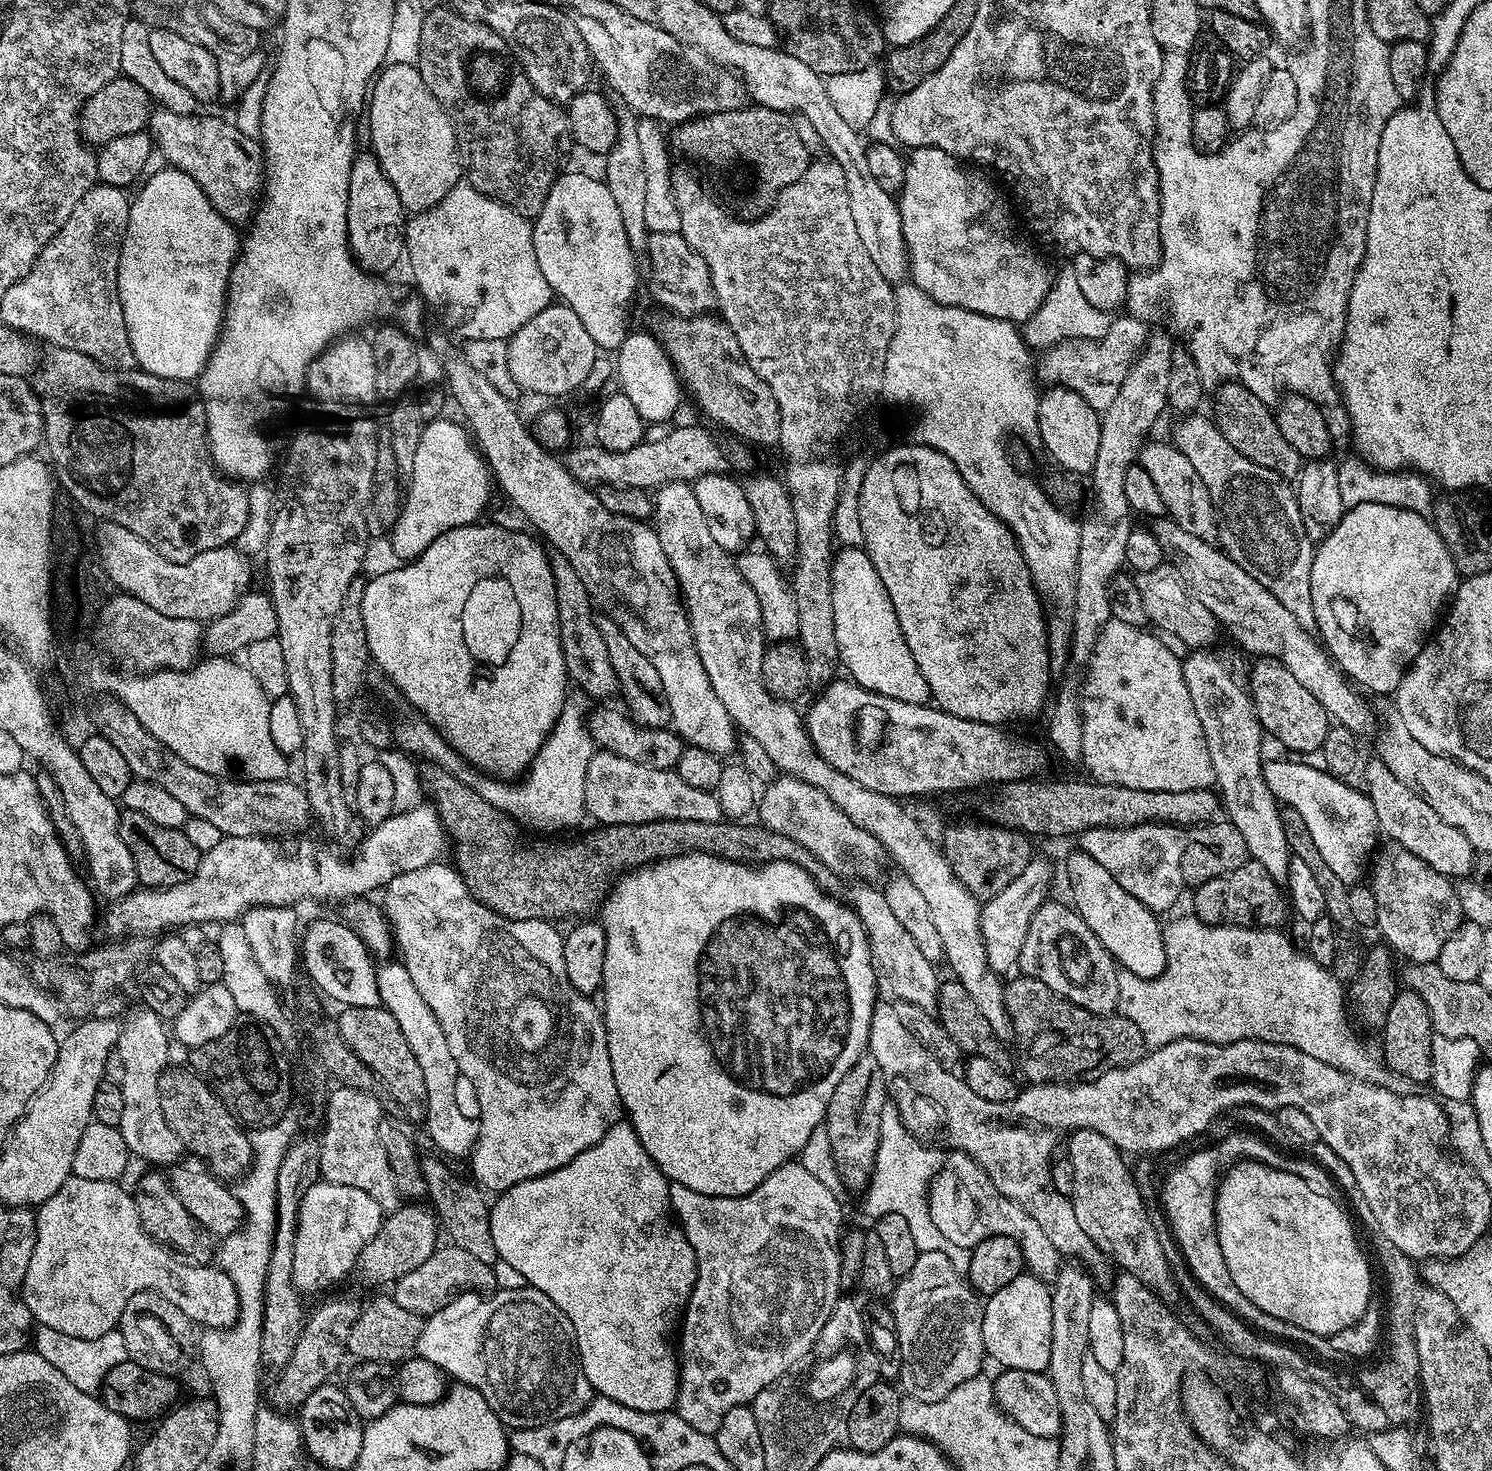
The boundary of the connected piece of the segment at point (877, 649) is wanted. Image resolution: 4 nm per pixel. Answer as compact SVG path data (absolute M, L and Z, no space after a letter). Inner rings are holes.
M848 546L840 551L832 561L832 601L836 641L843 656L843 667L844 664L848 667L847 675L878 694L924 704L930 696L928 683L910 654L910 646L906 646L906 638L898 626L898 614L894 614L894 602L890 602L890 594L886 594L886 586L882 586L874 562L870 562L860 546ZM856 652L860 652L860 656L856 656Z

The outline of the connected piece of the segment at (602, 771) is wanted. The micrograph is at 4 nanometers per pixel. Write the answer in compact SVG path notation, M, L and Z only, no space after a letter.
M593 751L590 764L586 766L586 788L584 790L584 811L596 819L600 826L609 824L641 824L655 820L689 820L690 822L718 822L722 818L720 803L715 791L698 790L686 782L675 770L638 766L630 758L622 758L614 752Z

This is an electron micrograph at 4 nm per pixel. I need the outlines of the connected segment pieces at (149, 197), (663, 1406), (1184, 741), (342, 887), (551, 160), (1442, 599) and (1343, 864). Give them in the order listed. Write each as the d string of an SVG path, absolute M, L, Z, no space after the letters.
M165 166L160 172L149 175L139 185L139 188L140 193L137 196L133 195L130 200L132 209L118 262L118 294L122 302L122 314L126 318L126 330L130 334L130 346L134 350L134 358L139 371L149 372L158 378L167 380L192 382L199 377L201 370L206 366L208 355L211 354L216 339L220 337L220 328L224 324L224 304L228 301L228 279L238 251L237 229L225 216L218 214L218 210L214 210L210 198L206 198L206 194L202 190L202 186L198 186L198 182L194 182L194 178L190 178L190 174L186 174L182 170Z
M617 1122L606 1130L606 1134L594 1146L582 1150L566 1166L546 1173L545 1176L535 1176L526 1182L518 1182L507 1192L499 1193L490 1208L490 1234L494 1238L494 1250L497 1257L519 1271L526 1278L527 1287L542 1290L566 1318L574 1326L576 1349L580 1355L580 1365L590 1382L593 1393L602 1395L607 1400L618 1402L630 1410L643 1412L667 1412L675 1405L676 1395L680 1389L680 1361L678 1348L674 1337L682 1320L682 1313L688 1307L688 1299L692 1288L696 1285L696 1255L680 1229L679 1223L670 1215L668 1202L669 1181L658 1170L658 1166L650 1158L650 1154L642 1146L635 1128L628 1122Z
M1114 619L1108 620L1106 626L1100 629L1100 637L1087 669L1088 682L1084 692L1082 688L1082 764L1088 767L1092 775L1089 777L1101 784L1121 784L1147 792L1212 788L1216 775L1210 762L1206 738L1202 734L1202 722L1198 722L1194 702L1190 702L1190 690L1186 690L1181 657L1176 657L1159 640L1161 637L1156 636L1151 636L1144 628L1128 626Z
M423 802L417 808L405 812L393 812L386 822L375 825L360 841L358 847L347 855L341 854L331 843L319 844L316 840L304 840L297 846L296 852L283 852L275 839L267 836L225 836L214 846L214 850L203 853L198 862L198 870L186 882L178 882L169 888L146 888L121 896L115 901L112 913L108 916L108 928L113 937L152 938L155 932L181 930L188 925L209 926L236 922L251 908L287 908L299 905L299 900L344 900L347 898L364 898L372 891L383 889L398 874L410 870L422 870L437 863L444 852L446 833L440 815L431 803Z
M451 6L429 7L422 24L418 67L422 82L426 82L430 94L438 98L454 126L463 179L490 199L510 206L510 210L522 214L527 220L535 221L536 216L542 214L542 206L546 206L546 198L561 171L560 144L570 140L568 117L561 105L536 90L523 71L512 72L511 66L500 57L499 48L502 48L500 35L485 24L468 20Z
M1374 503L1354 506L1345 511L1344 517L1338 522L1336 529L1324 540L1319 541L1312 557L1310 598L1316 619L1315 631L1336 667L1348 677L1353 685L1361 684L1362 687L1369 688L1372 692L1392 694L1402 682L1405 672L1414 662L1416 655L1422 651L1426 641L1433 635L1434 629L1441 623L1442 613L1449 607L1457 587L1456 563L1454 558L1450 558L1450 550L1446 550L1446 542L1442 542L1442 538L1436 532L1436 525L1432 523L1431 519L1414 514L1410 510L1402 510L1398 506L1382 506Z
M1267 759L1263 766L1263 781L1277 803L1296 810L1309 827L1310 838L1319 854L1342 883L1348 887L1359 885L1367 873L1371 858L1380 839L1379 824L1373 802L1367 793L1354 790L1338 782L1321 767L1292 760Z

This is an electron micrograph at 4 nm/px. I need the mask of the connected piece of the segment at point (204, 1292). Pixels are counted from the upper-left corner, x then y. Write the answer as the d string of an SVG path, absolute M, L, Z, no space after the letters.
M73 1174L44 1204L41 1204L35 1213L36 1218L36 1241L34 1242L34 1254L30 1258L30 1266L26 1266L26 1278L22 1289L22 1299L24 1305L30 1310L33 1321L41 1328L47 1328L49 1333L69 1336L70 1338L102 1338L102 1334L113 1331L119 1325L122 1318L122 1310L130 1298L139 1292L157 1292L162 1294L162 1298L167 1298L169 1302L174 1302L182 1314L191 1320L193 1325L203 1326L204 1328L229 1328L236 1321L240 1313L240 1303L238 1302L238 1290L234 1290L234 1282L219 1266L193 1266L185 1262L179 1255L173 1254L163 1244L157 1244L144 1229L144 1223L140 1220L140 1215L136 1209L136 1200L124 1188L119 1188L117 1181L112 1178L93 1178L88 1174Z

